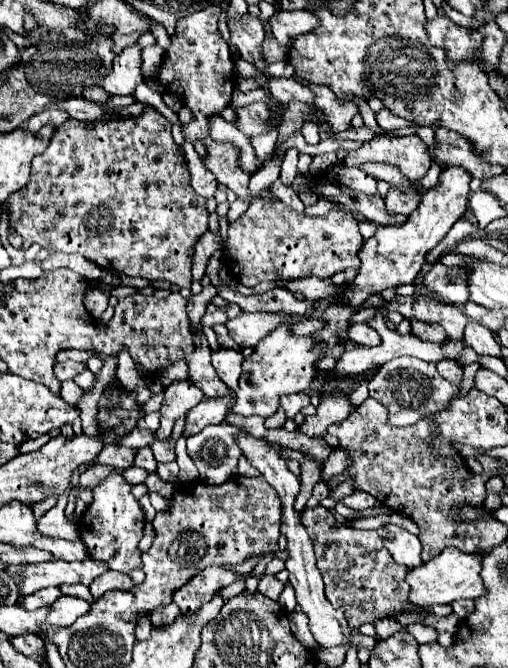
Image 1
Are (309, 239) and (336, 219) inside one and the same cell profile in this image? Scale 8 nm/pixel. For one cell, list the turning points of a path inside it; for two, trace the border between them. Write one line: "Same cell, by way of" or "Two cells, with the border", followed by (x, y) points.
Same cell, by way of (320, 224)

